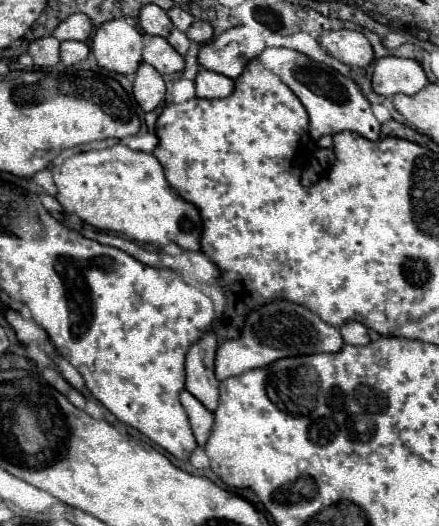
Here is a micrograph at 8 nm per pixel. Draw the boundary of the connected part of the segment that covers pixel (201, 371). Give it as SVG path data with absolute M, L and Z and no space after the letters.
M211 329L197 343L191 345L185 361L185 369L187 369L185 389L193 397L197 397L209 411L215 411L219 401L219 381L215 379L215 371L213 371L217 345L219 345L217 329Z

